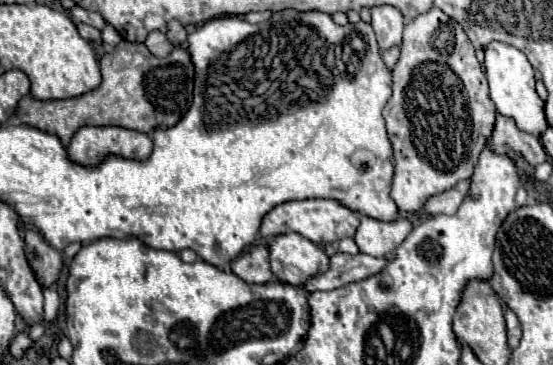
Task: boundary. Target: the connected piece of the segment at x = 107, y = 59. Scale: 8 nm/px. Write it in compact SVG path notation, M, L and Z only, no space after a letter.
M120 41L112 53L106 53L100 59L100 69L102 85L98 89L62 101L36 101L26 95L18 103L16 117L22 119L22 125L56 135L62 145L68 145L72 135L84 125L116 125L146 135L158 127L174 127L192 103L194 67L186 49L174 49L168 57L158 59L146 49L144 43Z

